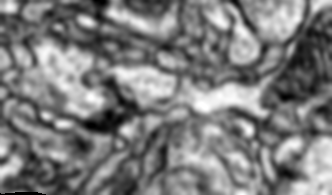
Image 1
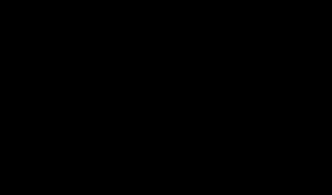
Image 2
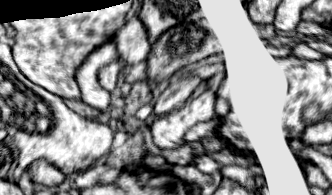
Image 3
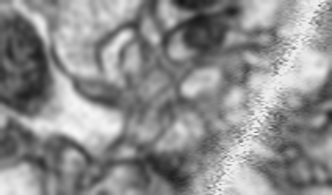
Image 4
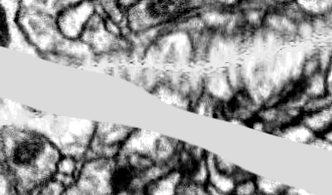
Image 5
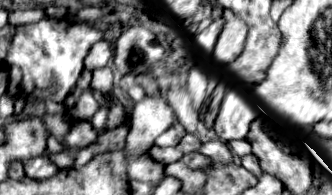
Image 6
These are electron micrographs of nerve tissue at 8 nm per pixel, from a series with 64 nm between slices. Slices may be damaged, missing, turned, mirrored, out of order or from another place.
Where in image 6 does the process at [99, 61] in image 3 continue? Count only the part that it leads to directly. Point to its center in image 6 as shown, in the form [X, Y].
[231, 42]

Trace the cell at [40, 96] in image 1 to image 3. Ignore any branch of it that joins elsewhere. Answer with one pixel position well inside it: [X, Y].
[312, 79]

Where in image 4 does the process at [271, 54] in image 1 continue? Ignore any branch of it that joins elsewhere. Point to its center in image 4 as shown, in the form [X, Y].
[105, 92]

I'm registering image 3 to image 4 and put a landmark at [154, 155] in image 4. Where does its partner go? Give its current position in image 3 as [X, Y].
[142, 173]

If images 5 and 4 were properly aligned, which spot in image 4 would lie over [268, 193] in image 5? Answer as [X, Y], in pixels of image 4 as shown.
[311, 161]

